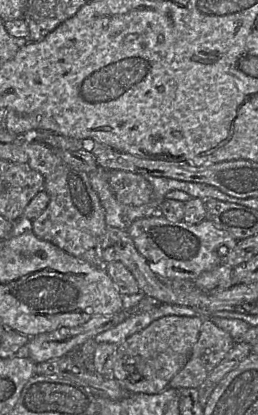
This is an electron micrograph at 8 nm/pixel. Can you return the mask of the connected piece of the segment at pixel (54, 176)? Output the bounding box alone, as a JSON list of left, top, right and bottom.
[32,163,107,267]

